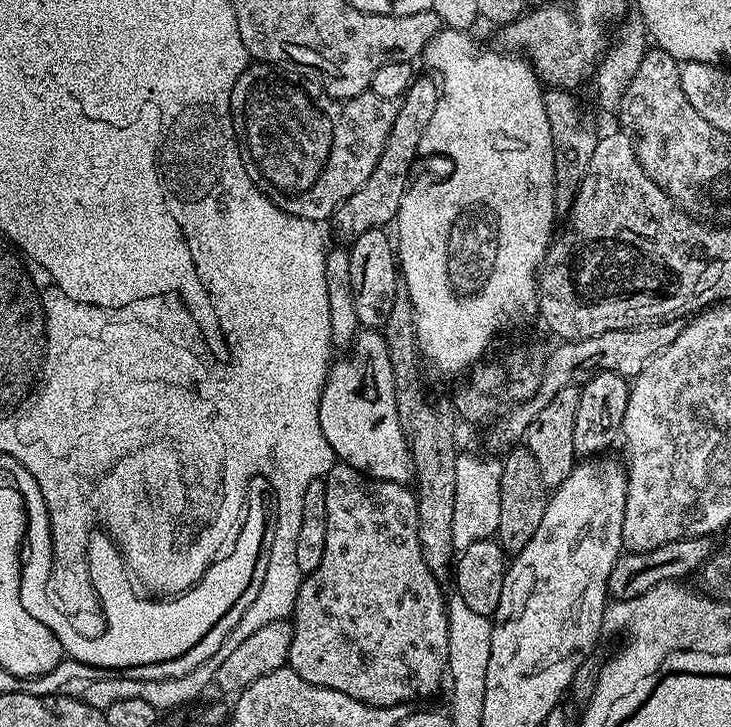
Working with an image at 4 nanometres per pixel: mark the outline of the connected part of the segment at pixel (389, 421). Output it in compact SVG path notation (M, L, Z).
M361 330L357 332L355 340L352 341L346 354L335 361L332 367L328 369L328 377L324 383L322 390L322 398L320 399L320 409L318 410L318 422L322 426L322 434L326 438L326 442L330 444L334 450L337 461L342 464L349 464L351 468L357 468L359 472L363 472L365 476L370 476L374 480L385 480L386 482L394 482L395 484L411 485L414 480L414 469L412 466L412 455L408 449L406 438L402 434L402 426L398 422L398 406L394 402L394 370L390 366L390 350L386 350L386 342L384 341L383 331L380 330Z

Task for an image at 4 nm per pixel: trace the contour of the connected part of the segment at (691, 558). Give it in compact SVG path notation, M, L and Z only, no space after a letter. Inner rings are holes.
M691 536L678 538L678 542L666 542L666 546L658 546L658 550L645 552L625 551L614 562L614 570L608 579L608 595L612 600L629 600L646 594L659 584L680 582L697 573L711 557L714 551L712 536Z

